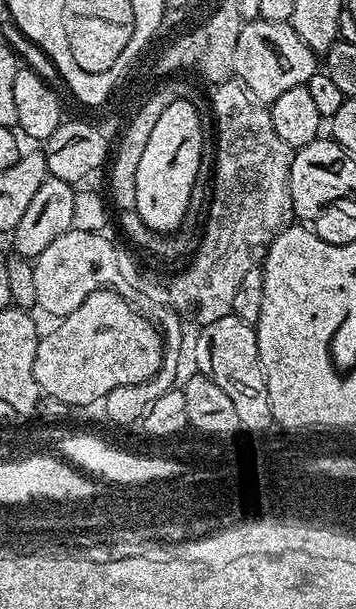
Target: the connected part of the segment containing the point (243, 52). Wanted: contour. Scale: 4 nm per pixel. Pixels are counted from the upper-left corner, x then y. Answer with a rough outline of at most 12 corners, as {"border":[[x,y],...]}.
{"border":[[249,20],[234,75],[270,102],[302,88],[317,56],[289,22]]}

